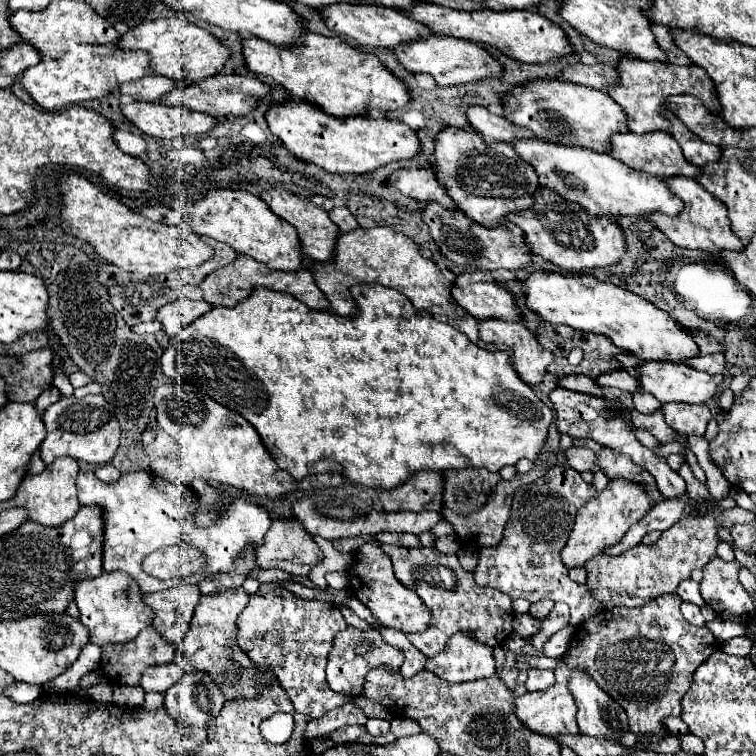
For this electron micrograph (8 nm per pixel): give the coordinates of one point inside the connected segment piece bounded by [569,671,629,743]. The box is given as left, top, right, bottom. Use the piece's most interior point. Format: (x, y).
(598, 715)

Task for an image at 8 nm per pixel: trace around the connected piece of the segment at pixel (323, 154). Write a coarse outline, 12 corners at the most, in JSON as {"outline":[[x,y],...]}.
{"outline":[[273,103],[269,131],[301,161],[361,175],[419,155],[399,119]]}

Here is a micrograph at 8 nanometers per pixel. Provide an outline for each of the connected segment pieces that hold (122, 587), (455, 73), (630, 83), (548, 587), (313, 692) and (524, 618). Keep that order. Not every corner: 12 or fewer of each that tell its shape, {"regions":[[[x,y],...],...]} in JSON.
{"regions":[[[103,571],[73,587],[91,643],[125,643],[151,625],[139,585]],[[431,35],[405,43],[397,61],[437,85],[499,77],[483,47]],[[623,55],[609,97],[631,133],[669,131],[669,95],[693,95],[719,115],[705,69]],[[555,465],[513,495],[475,581],[511,599],[565,601],[571,625],[603,605],[561,561],[597,491]],[[261,583],[237,645],[313,719],[349,701],[325,679],[337,605]],[[529,613],[515,615],[513,631],[519,637],[535,635],[541,619]]]}

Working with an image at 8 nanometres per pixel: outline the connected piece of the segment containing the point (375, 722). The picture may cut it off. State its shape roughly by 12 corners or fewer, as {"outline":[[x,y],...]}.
{"outline":[[369,719],[365,729],[371,737],[389,733],[389,721]]}

